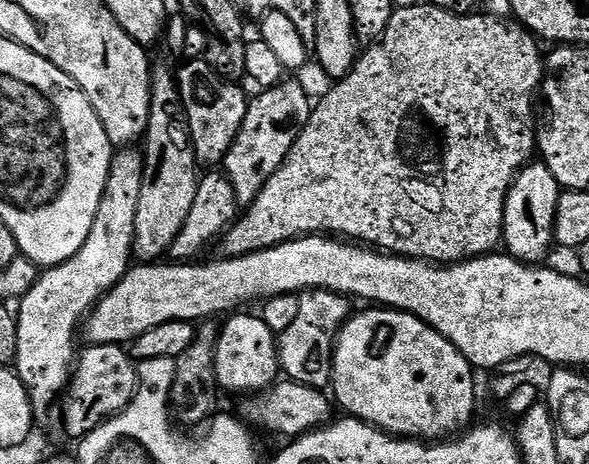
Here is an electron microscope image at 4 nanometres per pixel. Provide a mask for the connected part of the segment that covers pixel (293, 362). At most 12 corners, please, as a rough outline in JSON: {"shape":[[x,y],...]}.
{"shape":[[306,290],[277,338],[290,382],[325,390],[350,299]]}

